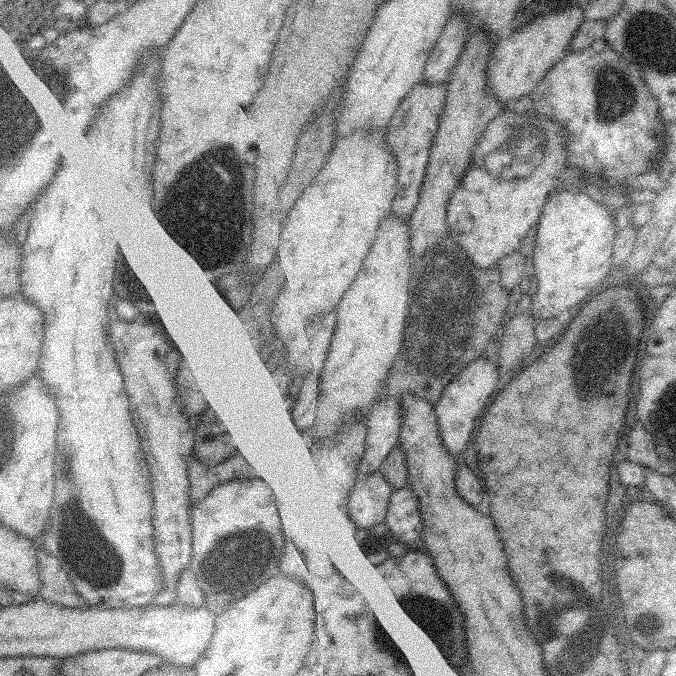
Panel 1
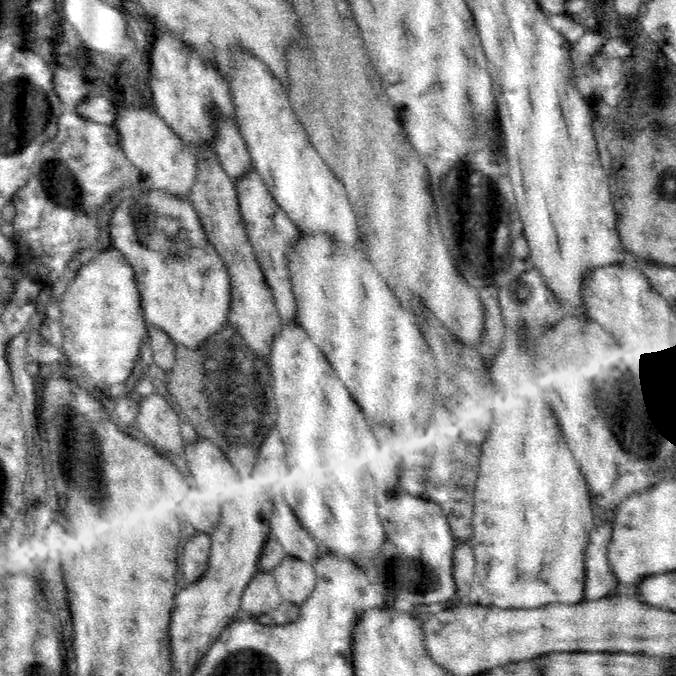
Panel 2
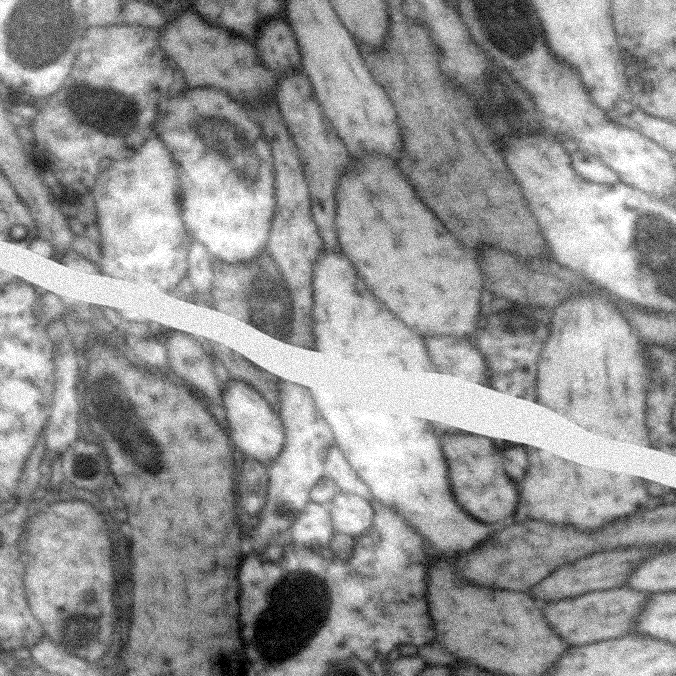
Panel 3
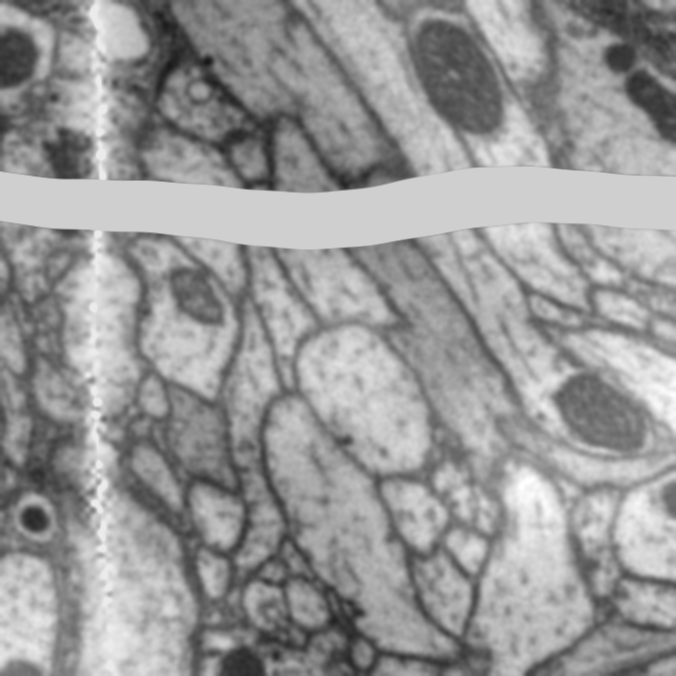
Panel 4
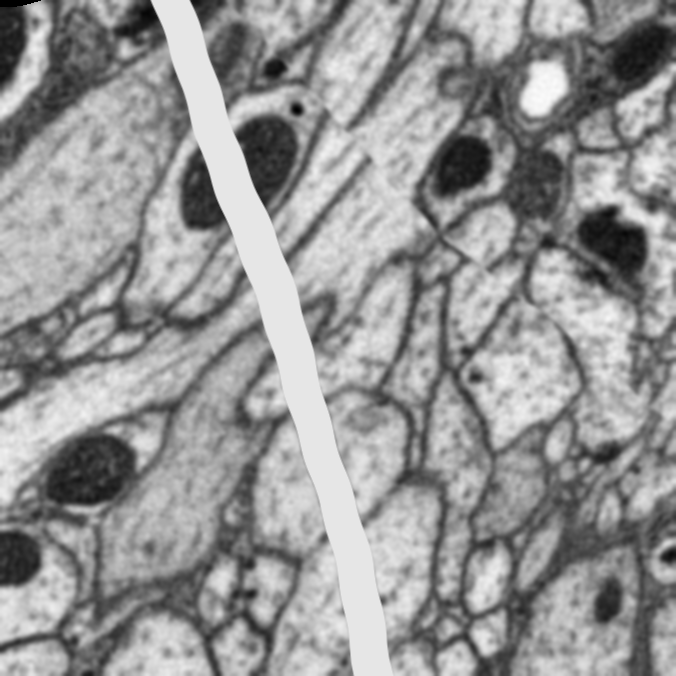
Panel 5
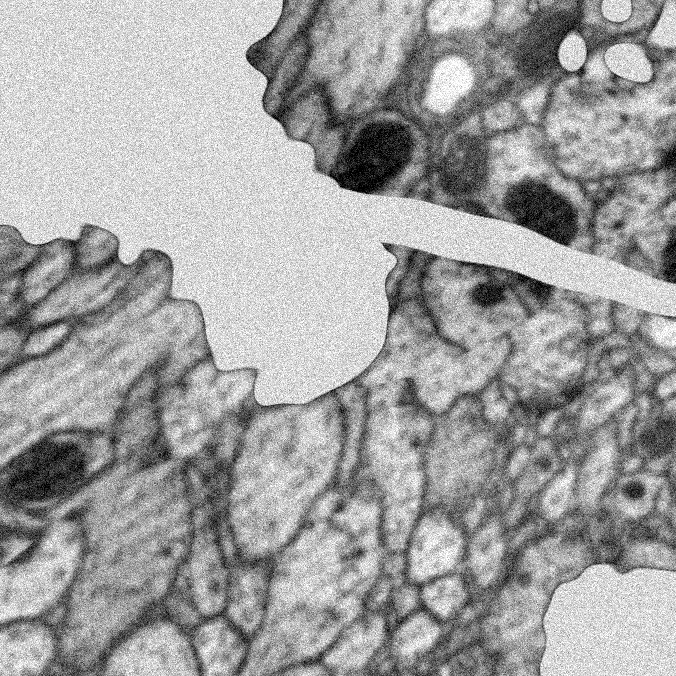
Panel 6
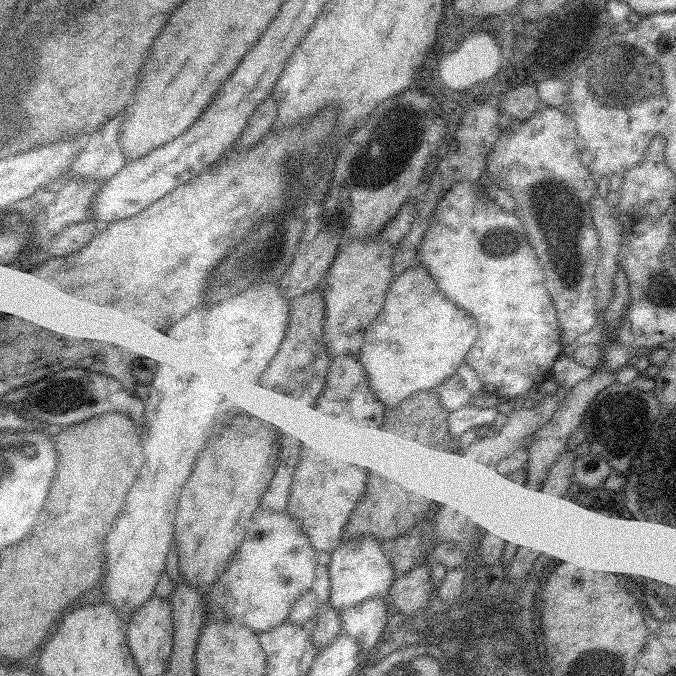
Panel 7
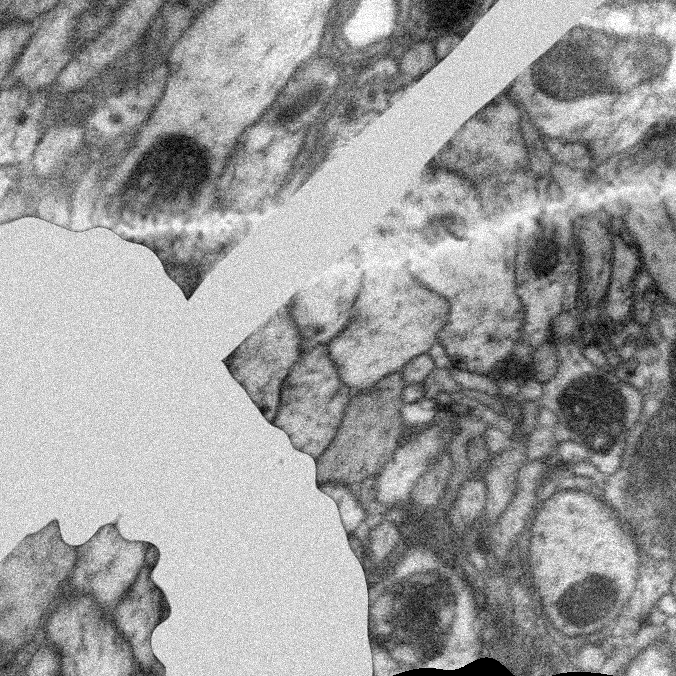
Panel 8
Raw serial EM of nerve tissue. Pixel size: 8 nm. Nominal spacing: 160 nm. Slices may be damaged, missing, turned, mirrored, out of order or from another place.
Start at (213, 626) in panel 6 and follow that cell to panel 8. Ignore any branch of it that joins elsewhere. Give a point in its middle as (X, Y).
(139, 614)

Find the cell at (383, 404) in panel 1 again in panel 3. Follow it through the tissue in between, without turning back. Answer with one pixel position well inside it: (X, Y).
(337, 468)

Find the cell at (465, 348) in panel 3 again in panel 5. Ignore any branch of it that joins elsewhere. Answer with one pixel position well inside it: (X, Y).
(268, 579)

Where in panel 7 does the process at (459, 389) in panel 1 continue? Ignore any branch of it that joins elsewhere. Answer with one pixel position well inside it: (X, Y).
(358, 570)

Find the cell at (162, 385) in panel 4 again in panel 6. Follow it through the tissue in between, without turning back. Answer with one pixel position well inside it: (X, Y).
(496, 409)

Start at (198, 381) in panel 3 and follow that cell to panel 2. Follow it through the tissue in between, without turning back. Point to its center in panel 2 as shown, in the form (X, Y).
(158, 421)

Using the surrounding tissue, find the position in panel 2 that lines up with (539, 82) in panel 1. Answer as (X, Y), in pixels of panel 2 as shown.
(122, 146)

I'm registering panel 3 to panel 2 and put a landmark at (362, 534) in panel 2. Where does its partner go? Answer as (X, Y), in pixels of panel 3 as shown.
(405, 452)

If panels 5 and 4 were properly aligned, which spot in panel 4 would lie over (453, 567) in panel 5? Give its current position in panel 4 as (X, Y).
(270, 524)

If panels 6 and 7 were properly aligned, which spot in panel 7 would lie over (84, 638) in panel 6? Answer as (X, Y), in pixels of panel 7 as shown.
(27, 588)

